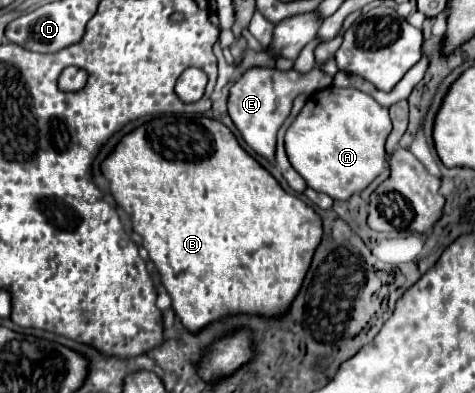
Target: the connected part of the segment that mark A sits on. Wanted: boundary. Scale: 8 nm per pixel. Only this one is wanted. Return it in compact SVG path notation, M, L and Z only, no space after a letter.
M329 86L315 92L305 102L299 116L287 128L285 150L291 166L303 176L309 188L315 192L329 194L333 200L349 200L353 194L363 192L385 168L385 140L391 134L389 110L375 102L369 94L357 88L337 88Z

